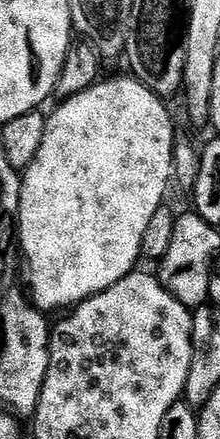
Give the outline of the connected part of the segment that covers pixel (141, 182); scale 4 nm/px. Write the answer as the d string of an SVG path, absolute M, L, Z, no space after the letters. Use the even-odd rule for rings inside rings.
M133 76L126 78L110 78L95 82L92 88L80 92L76 96L65 99L54 111L49 111L44 132L44 144L40 144L40 152L36 152L36 160L21 175L22 195L18 205L18 221L16 223L16 238L20 243L20 250L26 253L26 262L30 265L30 290L34 293L33 305L39 311L51 312L61 306L73 308L80 302L86 301L93 294L104 292L112 288L124 276L128 276L142 258L142 241L144 231L156 208L160 208L167 201L172 176L172 152L174 151L174 136L176 127L166 111L167 103L154 94L142 82Z

